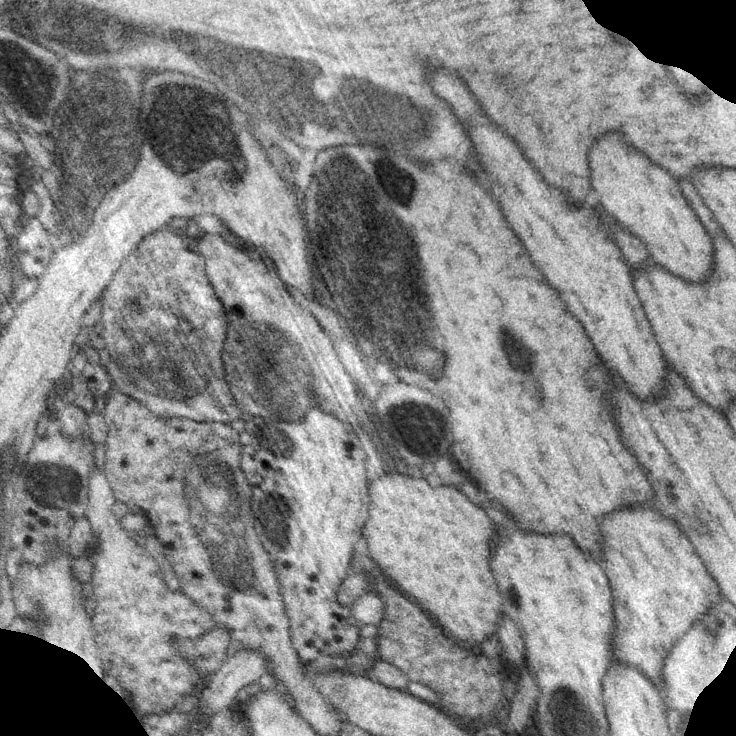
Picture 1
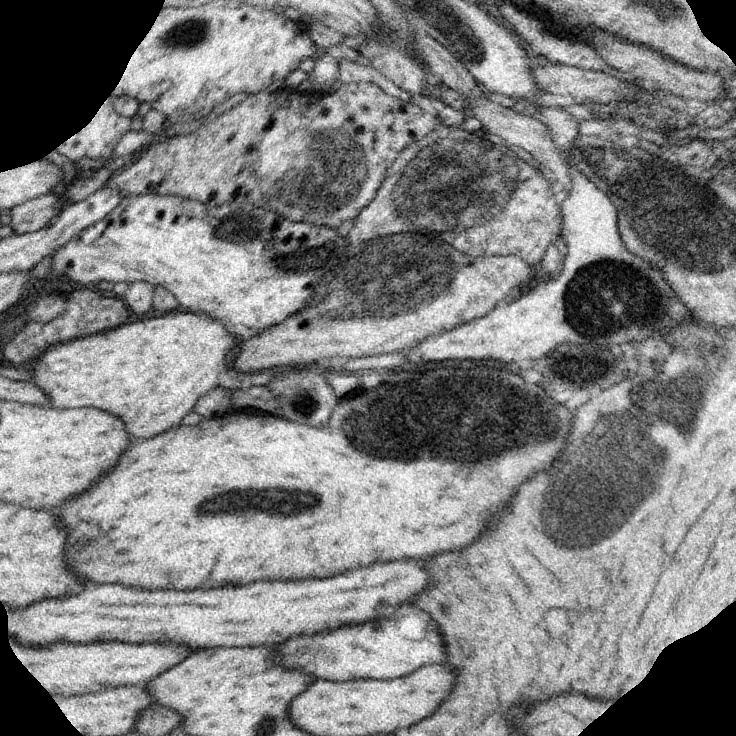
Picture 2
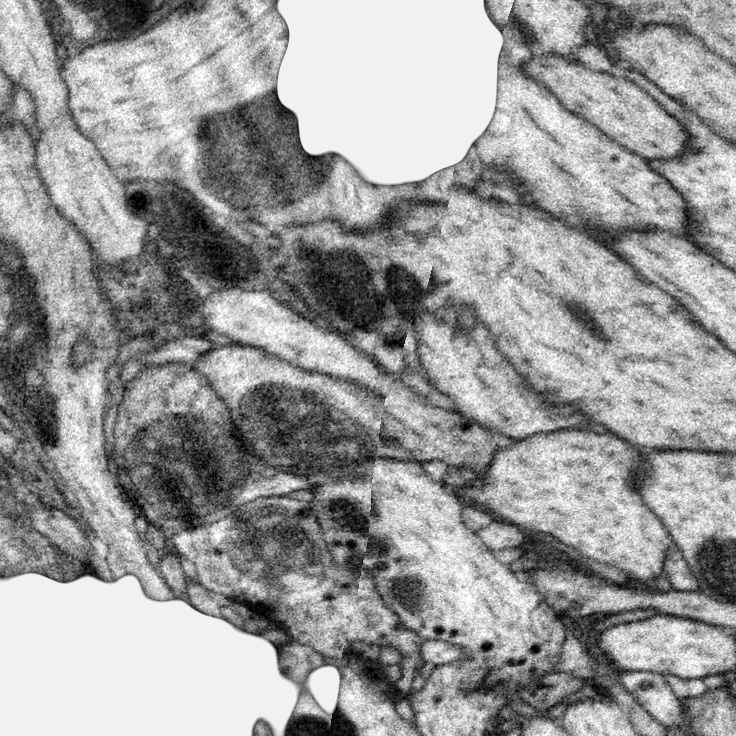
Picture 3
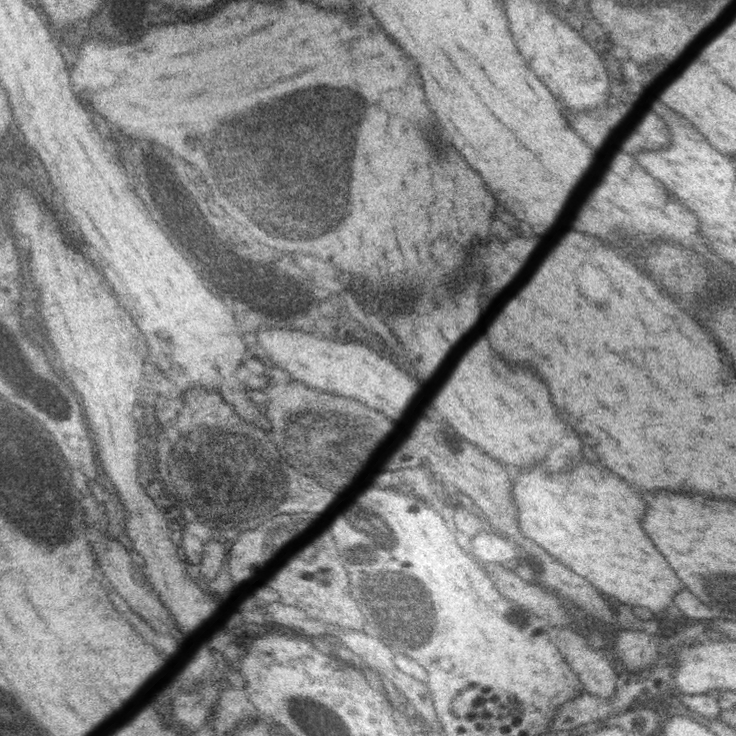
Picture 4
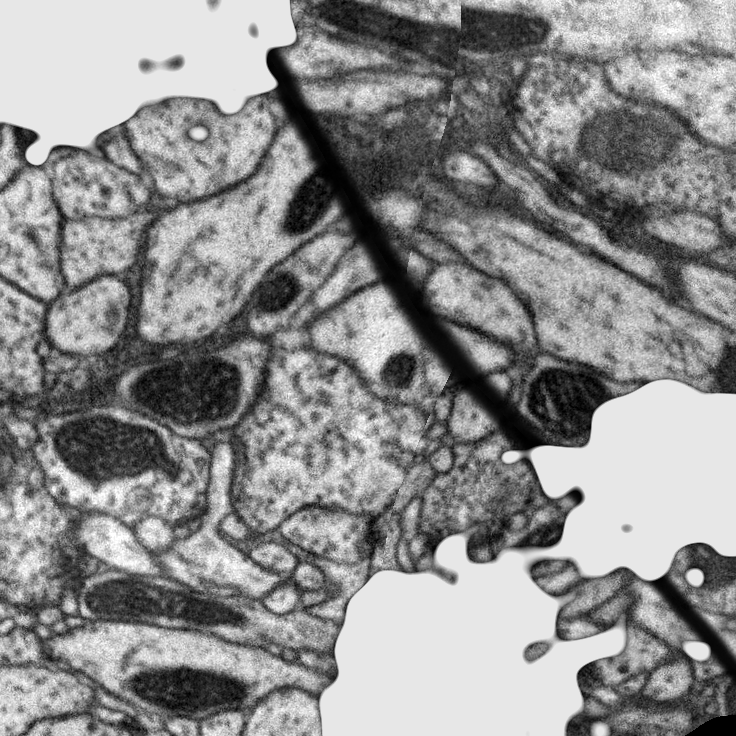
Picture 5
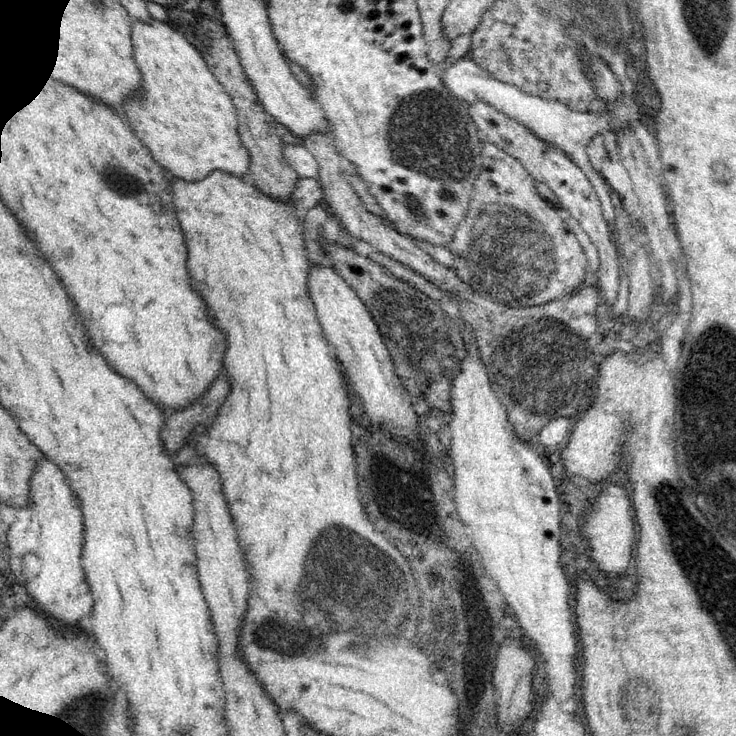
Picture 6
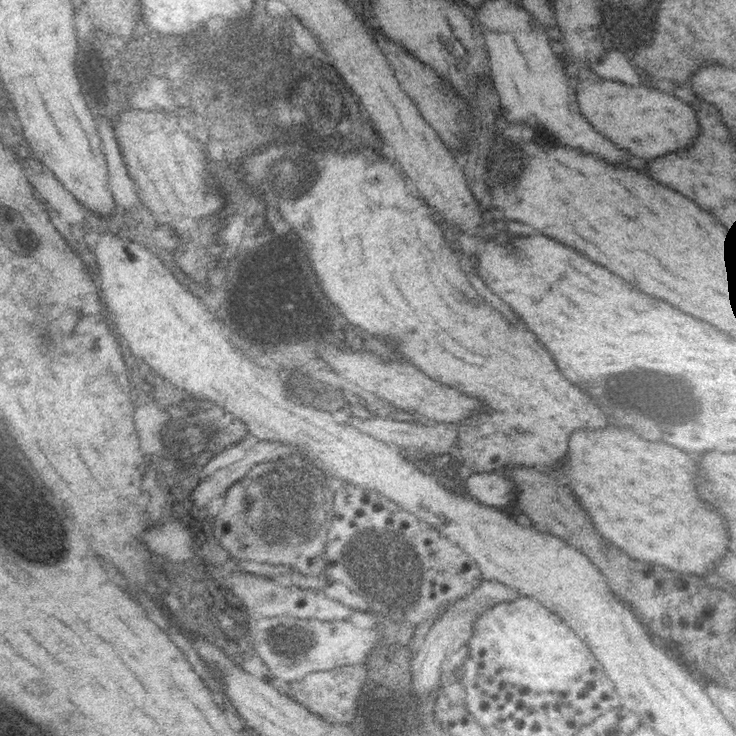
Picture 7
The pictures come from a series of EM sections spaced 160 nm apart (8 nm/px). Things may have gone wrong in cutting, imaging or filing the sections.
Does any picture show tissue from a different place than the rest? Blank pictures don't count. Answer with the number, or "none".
5

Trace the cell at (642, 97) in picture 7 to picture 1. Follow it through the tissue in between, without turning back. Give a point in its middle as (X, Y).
(639, 195)

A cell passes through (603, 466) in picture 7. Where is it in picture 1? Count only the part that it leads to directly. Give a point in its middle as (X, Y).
(434, 542)

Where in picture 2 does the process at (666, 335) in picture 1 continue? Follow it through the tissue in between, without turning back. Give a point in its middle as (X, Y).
(240, 697)

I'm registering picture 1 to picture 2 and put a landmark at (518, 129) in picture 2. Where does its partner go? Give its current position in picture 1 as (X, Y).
(87, 329)

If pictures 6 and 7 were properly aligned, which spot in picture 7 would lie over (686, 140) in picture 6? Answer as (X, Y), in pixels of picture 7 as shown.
(168, 704)

